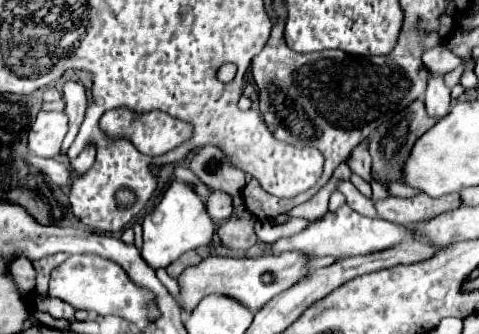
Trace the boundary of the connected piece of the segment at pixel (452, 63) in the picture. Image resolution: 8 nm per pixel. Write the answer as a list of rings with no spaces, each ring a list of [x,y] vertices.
[[[437,46],[433,50],[423,52],[421,60],[423,60],[423,66],[431,74],[447,74],[447,72],[455,70],[461,64],[461,60],[455,54],[451,54],[445,46]]]

